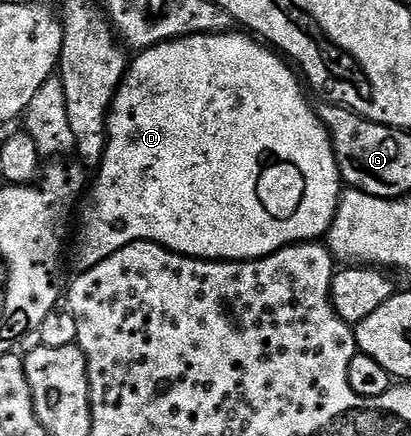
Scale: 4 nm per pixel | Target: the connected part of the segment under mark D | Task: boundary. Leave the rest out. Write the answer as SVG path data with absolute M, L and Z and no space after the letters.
M242 31L234 32L213 35L198 33L195 37L179 37L177 41L165 41L139 52L135 56L138 58L129 62L122 85L114 96L114 102L110 104L110 118L106 121L106 150L102 164L96 170L98 178L95 181L93 178L90 198L88 193L85 198L86 206L85 201L81 206L82 222L79 225L77 222L76 225L78 238L75 241L73 238L72 241L74 265L78 273L87 273L92 267L96 267L96 263L104 263L108 255L137 241L151 241L174 253L183 253L185 257L196 257L199 261L256 261L260 257L272 255L285 245L301 245L303 241L317 242L325 238L338 210L338 200L342 197L344 188L330 142L330 132L318 118L315 106L306 102L306 97L298 86L299 78L295 70L261 40Z

